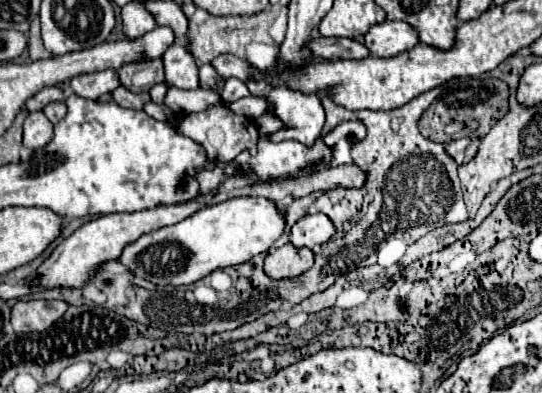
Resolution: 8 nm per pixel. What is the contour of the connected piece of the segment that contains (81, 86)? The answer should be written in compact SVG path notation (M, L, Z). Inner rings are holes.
M115 69L77 75L77 77L71 79L71 87L75 89L75 93L81 95L81 97L87 97L87 99L97 99L97 97L101 97L105 93L111 93L119 85L121 85L121 81L117 79Z

